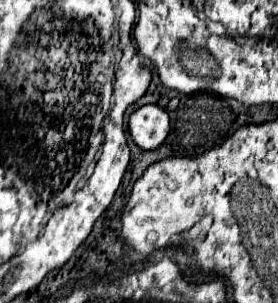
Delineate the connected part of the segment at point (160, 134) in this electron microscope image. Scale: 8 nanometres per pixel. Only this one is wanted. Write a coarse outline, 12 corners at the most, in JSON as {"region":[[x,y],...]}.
{"region":[[143,105],[129,117],[141,149],[157,149],[169,135],[169,115]]}

